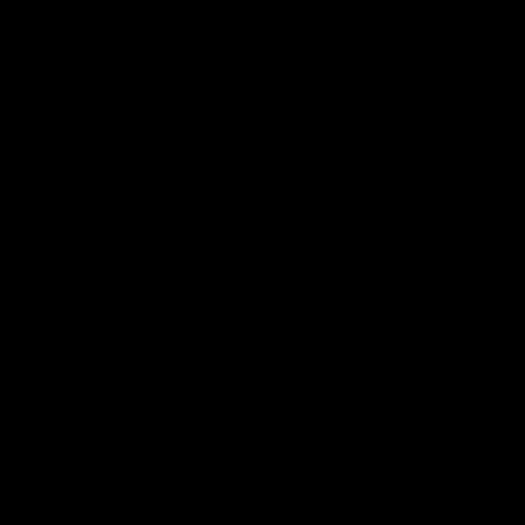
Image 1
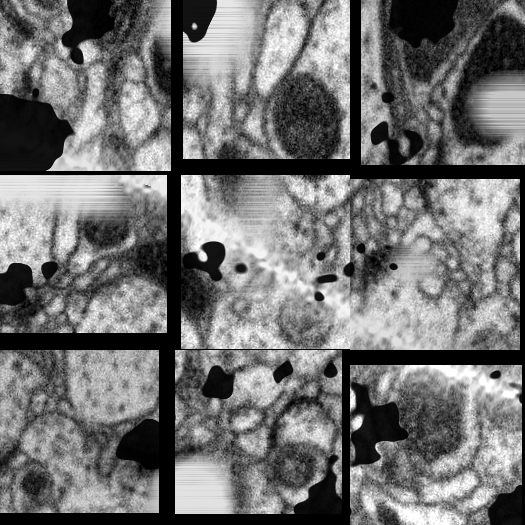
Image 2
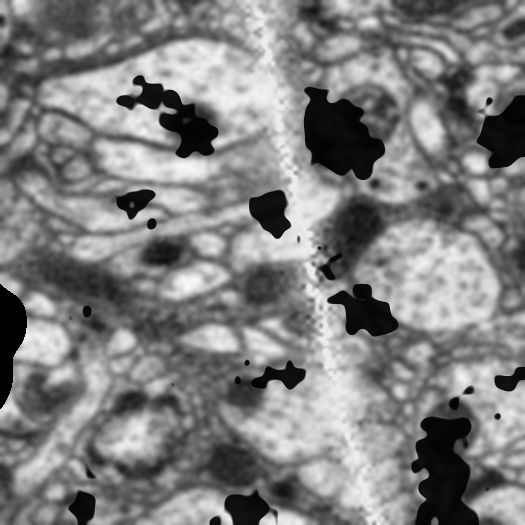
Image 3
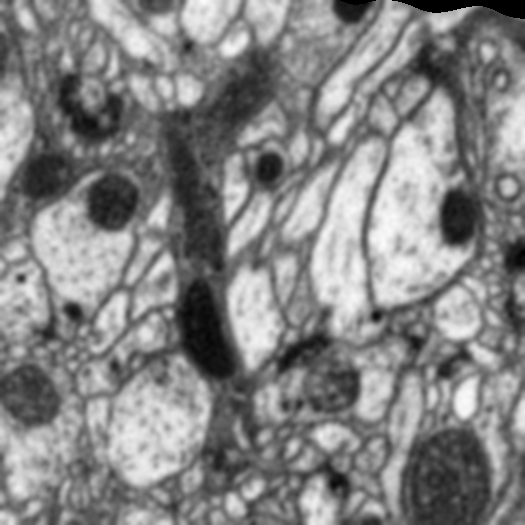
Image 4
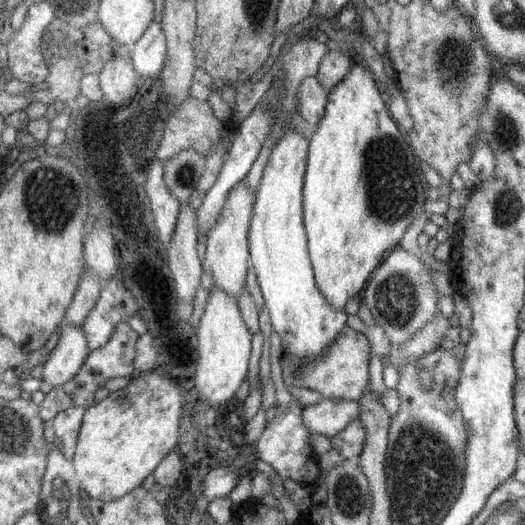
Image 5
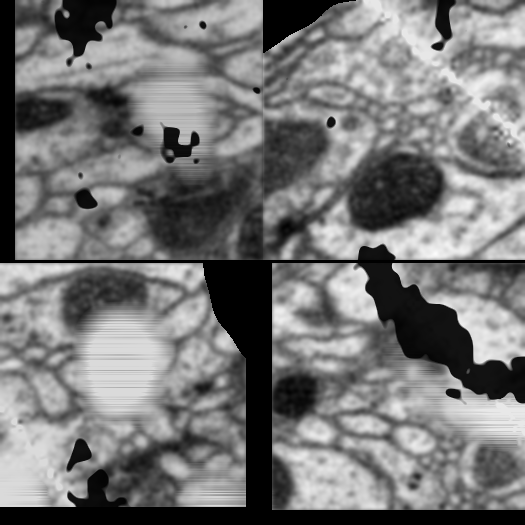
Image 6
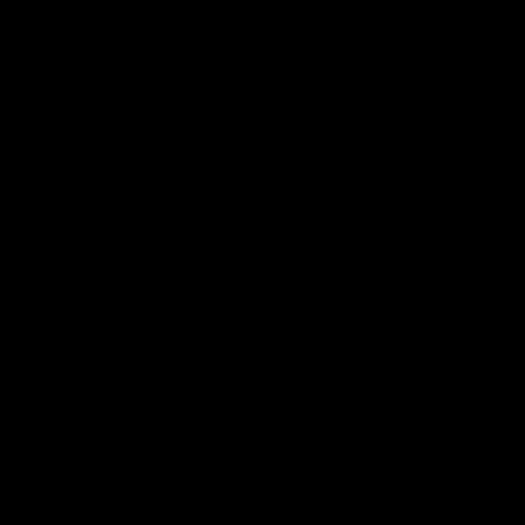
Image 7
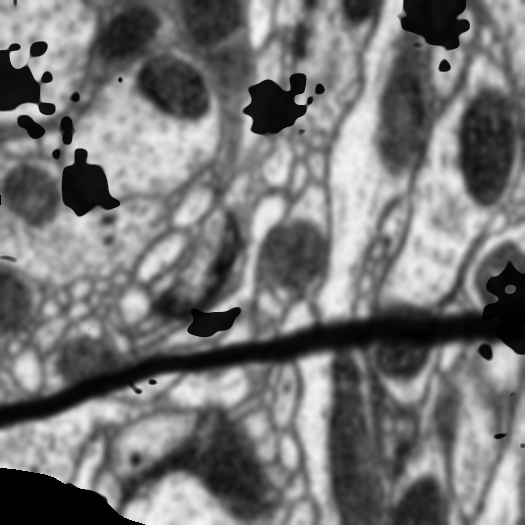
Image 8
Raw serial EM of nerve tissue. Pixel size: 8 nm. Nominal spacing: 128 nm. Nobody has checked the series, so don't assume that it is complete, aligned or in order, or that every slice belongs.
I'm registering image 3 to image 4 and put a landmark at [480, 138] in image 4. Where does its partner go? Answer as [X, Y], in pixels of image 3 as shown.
[92, 44]

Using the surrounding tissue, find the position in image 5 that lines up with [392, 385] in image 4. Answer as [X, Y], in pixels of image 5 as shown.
[349, 368]

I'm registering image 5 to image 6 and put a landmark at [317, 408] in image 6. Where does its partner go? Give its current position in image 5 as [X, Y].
[126, 292]

